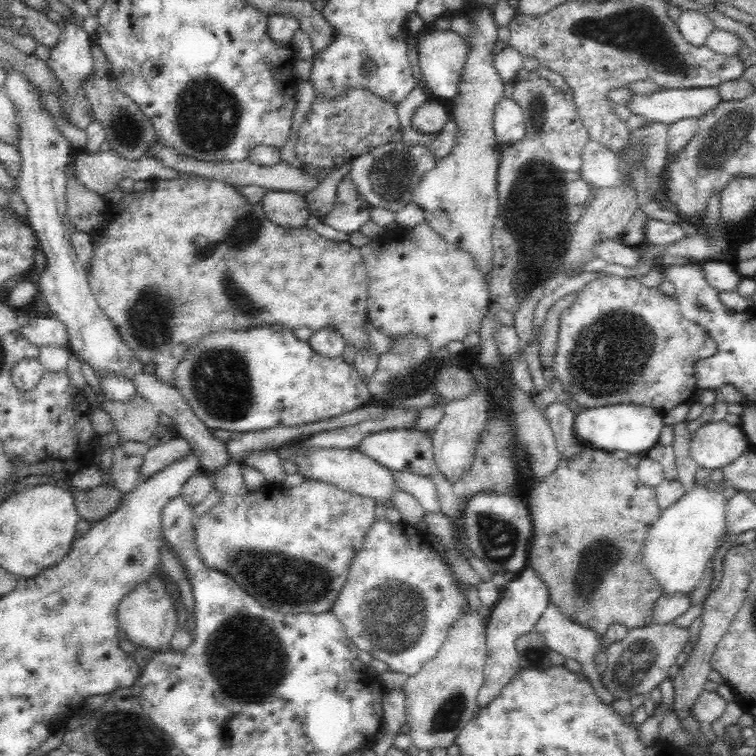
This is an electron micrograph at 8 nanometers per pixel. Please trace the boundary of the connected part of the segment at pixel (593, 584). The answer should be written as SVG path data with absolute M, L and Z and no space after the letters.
M586 448L572 458L561 458L556 470L534 482L526 495L533 528L527 566L548 585L550 603L578 624L591 628L608 644L605 636L610 624L620 623L628 630L651 625L654 601L664 594L642 563L642 547L645 534L662 510L655 489L640 482L637 467L615 458L608 451Z

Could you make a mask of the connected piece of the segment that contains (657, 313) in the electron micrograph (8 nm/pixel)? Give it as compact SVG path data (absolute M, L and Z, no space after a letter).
M603 274L596 280L588 283L578 293L572 305L562 312L559 331L558 349L556 350L556 357L551 368L554 376L560 380L570 398L578 404L584 404L586 408L606 406L606 404L622 404L624 402L624 404L632 404L634 406L650 406L664 414L681 403L691 402L692 397L698 390L694 374L694 362L702 358L709 358L717 352L716 342L707 334L707 330L682 317L679 303L676 299L672 300L670 296L660 292L658 287L648 288L648 286L644 286L637 278L619 278L619 276L615 275Z

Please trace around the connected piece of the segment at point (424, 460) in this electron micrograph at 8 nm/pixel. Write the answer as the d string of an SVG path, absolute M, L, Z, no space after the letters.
M390 429L373 432L366 435L356 448L390 470L406 470L428 476L435 468L433 441L428 434L422 431L414 429Z

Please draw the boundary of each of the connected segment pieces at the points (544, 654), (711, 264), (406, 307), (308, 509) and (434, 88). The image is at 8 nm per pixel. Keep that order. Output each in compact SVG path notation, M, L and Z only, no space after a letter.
M536 630L515 640L520 669L546 669L564 665L565 656L552 650Z
M708 260L700 263L707 284L720 292L737 292L744 279L736 272L733 262L727 260Z
M425 220L412 228L398 226L394 230L384 230L382 234L370 238L370 242L359 249L368 276L368 323L384 335L390 338L427 338L431 343L432 358L440 348L447 347L450 342L463 341L470 333L479 332L491 300L485 274L476 267L474 255L470 251L447 243Z
M231 460L221 471L210 473L208 476L214 490L218 490L221 497L207 513L195 518L193 537L200 559L202 559L206 566L231 576L236 581L236 584L239 584L248 594L257 598L258 602L261 602L266 608L290 614L308 611L316 614L326 612L336 602L346 582L350 563L353 561L354 556L358 554L358 550L361 550L362 546L364 546L366 533L370 525L376 520L376 515L374 515L374 509L376 508L375 500L370 497L340 490L337 486L327 482L310 479L305 479L302 484L295 487L261 488L258 491L249 490L242 480L241 465L242 463Z
M426 28L422 33L417 42L417 54L421 79L426 90L440 101L456 97L462 80L462 65L465 64L468 52L466 39L451 28L443 31Z

